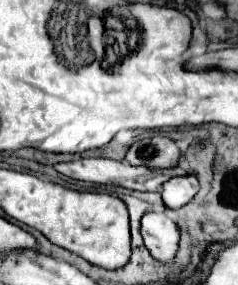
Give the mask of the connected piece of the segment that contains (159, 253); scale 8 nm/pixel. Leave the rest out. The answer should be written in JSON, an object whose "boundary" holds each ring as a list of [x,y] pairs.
{"boundary":[[[147,212],[141,218],[141,236],[155,260],[171,260],[177,252],[179,230],[165,212]]]}

